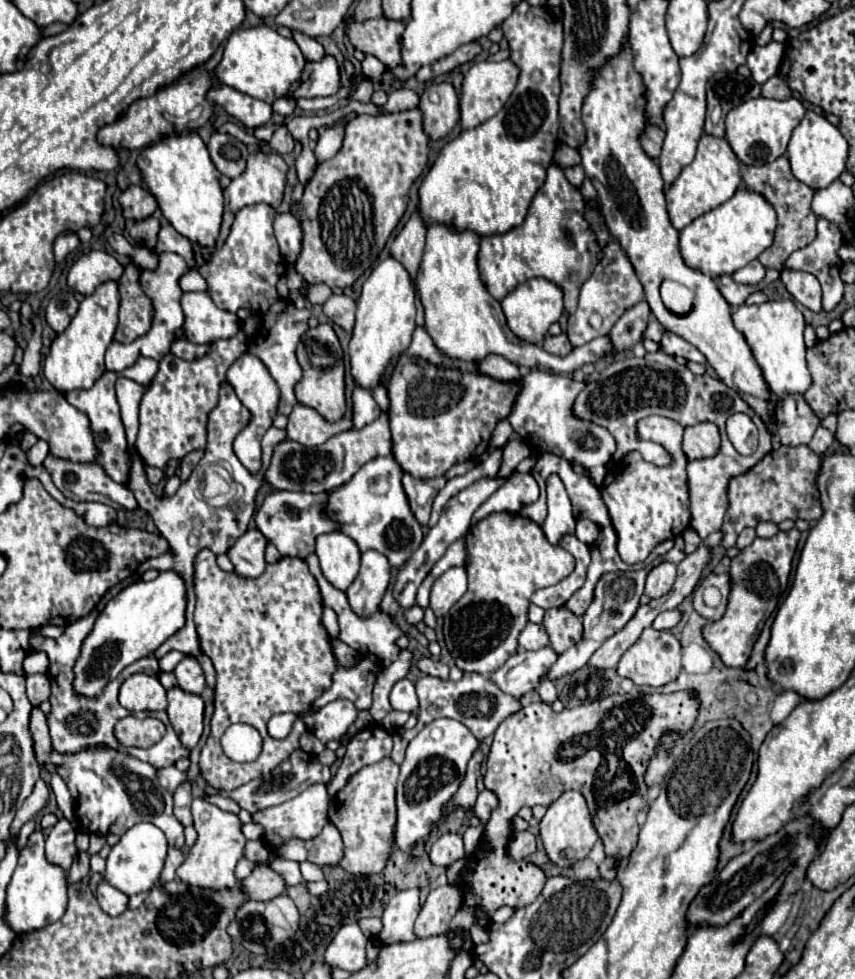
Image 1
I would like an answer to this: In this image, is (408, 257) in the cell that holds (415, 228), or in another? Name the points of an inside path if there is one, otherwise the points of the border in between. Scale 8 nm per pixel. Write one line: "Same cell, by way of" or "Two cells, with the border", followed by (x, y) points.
Same cell, by way of (411, 243)

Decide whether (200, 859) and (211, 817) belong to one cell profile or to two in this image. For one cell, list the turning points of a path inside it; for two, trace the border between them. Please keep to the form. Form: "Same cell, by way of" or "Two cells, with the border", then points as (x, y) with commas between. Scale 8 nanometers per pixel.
Same cell, by way of (209, 840)

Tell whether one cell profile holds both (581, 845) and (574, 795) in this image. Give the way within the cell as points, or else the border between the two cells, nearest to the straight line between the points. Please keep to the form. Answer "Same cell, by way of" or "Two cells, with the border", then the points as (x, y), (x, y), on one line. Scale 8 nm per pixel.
Same cell, by way of (577, 821)

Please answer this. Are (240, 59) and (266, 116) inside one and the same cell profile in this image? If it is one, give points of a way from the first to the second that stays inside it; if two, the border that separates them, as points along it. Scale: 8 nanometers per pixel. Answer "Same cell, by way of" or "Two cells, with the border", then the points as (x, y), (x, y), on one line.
Two cells, with the border (217, 83), (229, 86), (238, 92), (243, 92), (248, 94), (248, 96), (252, 96), (252, 98), (263, 100), (272, 105)

